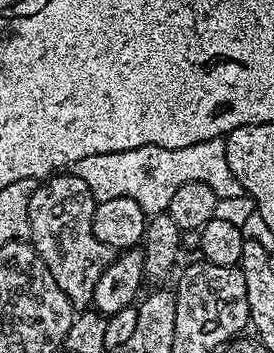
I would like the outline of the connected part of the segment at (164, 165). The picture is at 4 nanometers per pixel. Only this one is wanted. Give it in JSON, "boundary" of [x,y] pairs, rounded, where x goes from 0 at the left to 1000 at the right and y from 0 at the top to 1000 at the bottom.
{"boundary":[[[788,397],[664,419],[584,419],[555,408],[507,414],[493,425],[347,436],[266,467],[259,487],[263,496],[303,504],[303,516],[318,516],[318,538],[332,538],[343,569],[365,572],[438,555],[493,561],[493,572],[507,572],[507,584],[536,606],[599,603],[639,538],[672,518],[752,518],[807,572],[883,564],[887,555],[872,504],[843,493],[821,422]]]}

